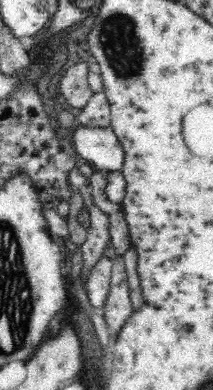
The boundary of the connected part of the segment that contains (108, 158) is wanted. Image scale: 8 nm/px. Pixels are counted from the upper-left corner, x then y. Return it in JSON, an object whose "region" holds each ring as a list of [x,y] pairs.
{"region":[[[77,125],[71,137],[80,158],[101,172],[121,171],[125,149],[112,128],[85,128]]]}

